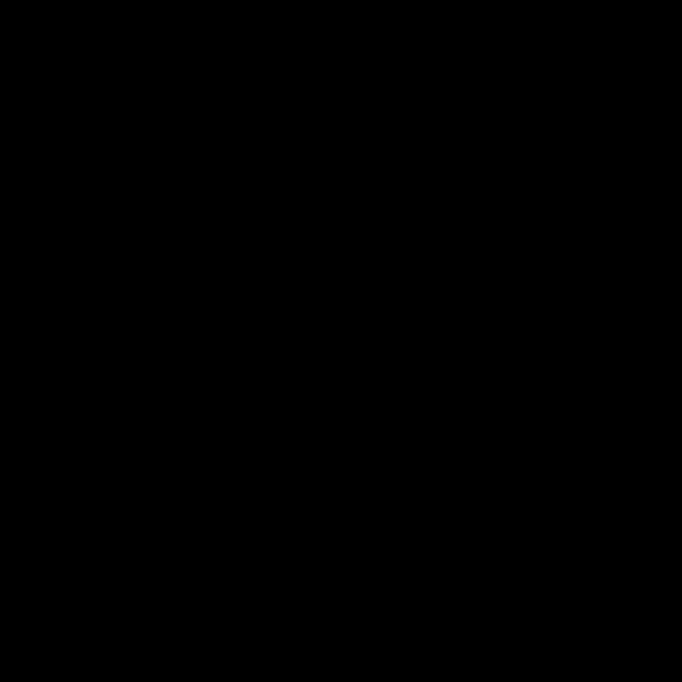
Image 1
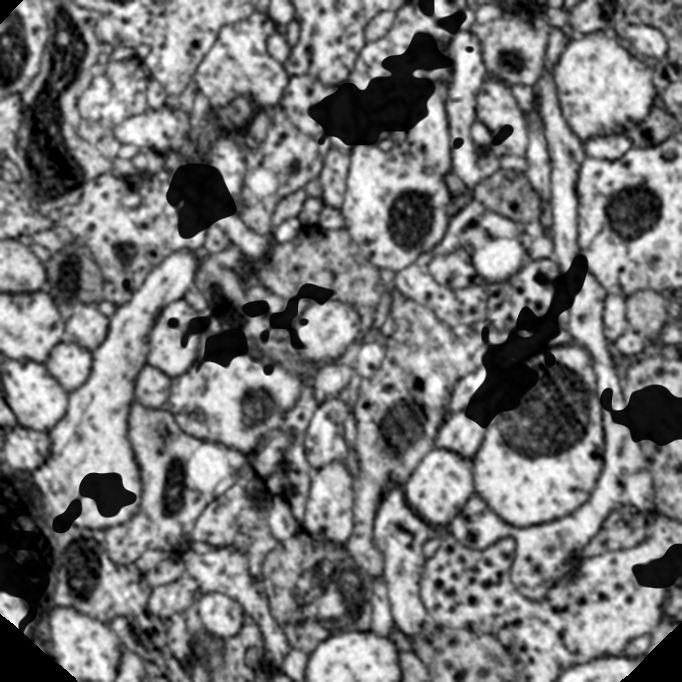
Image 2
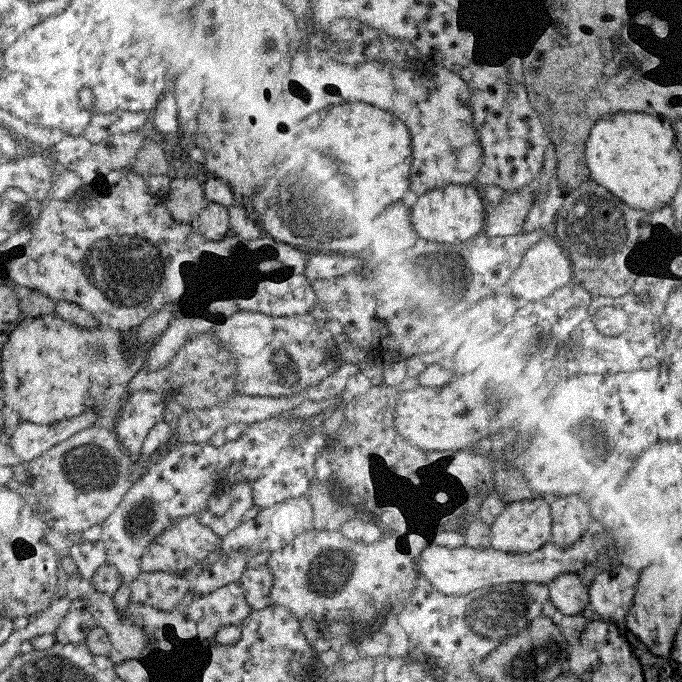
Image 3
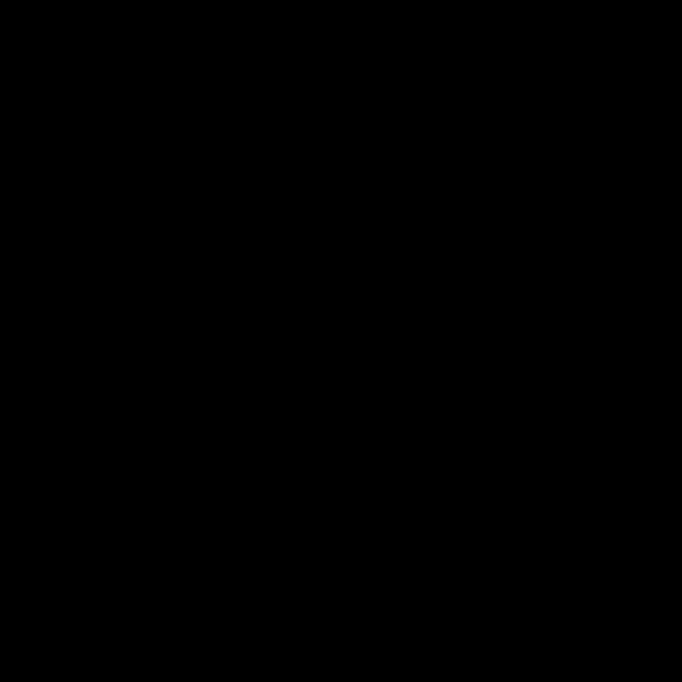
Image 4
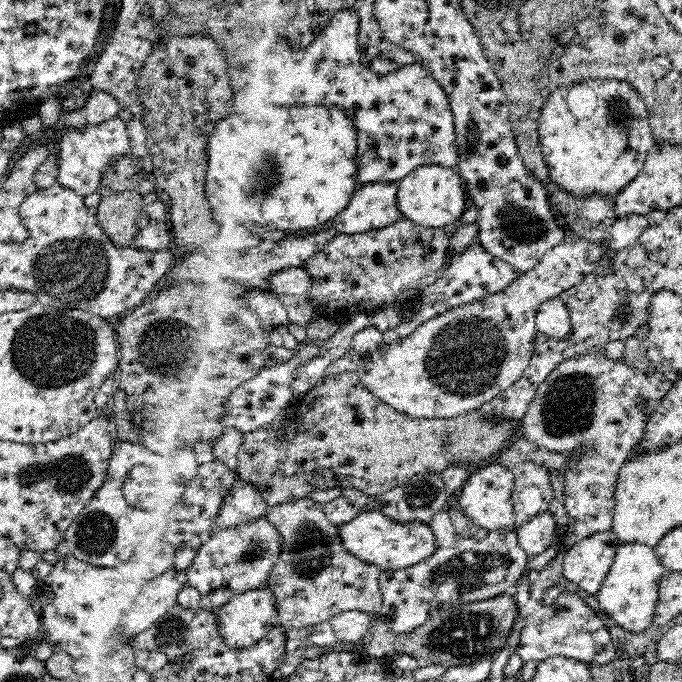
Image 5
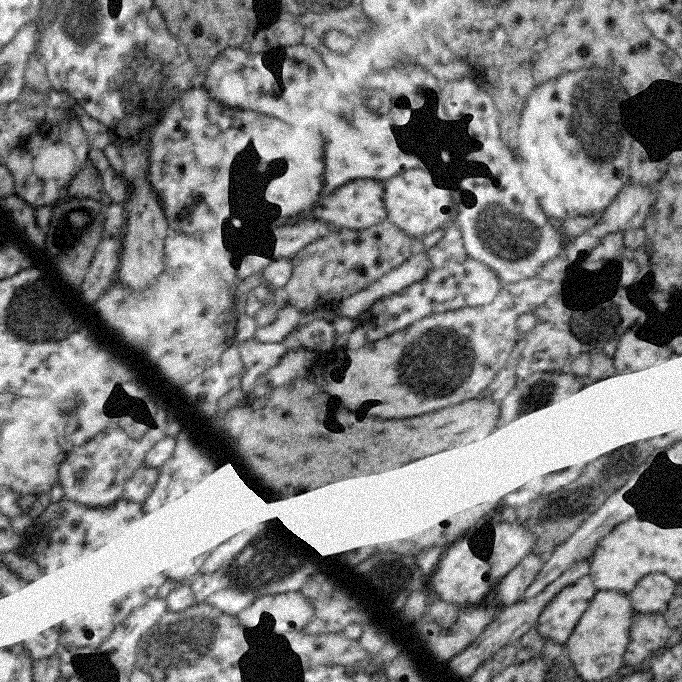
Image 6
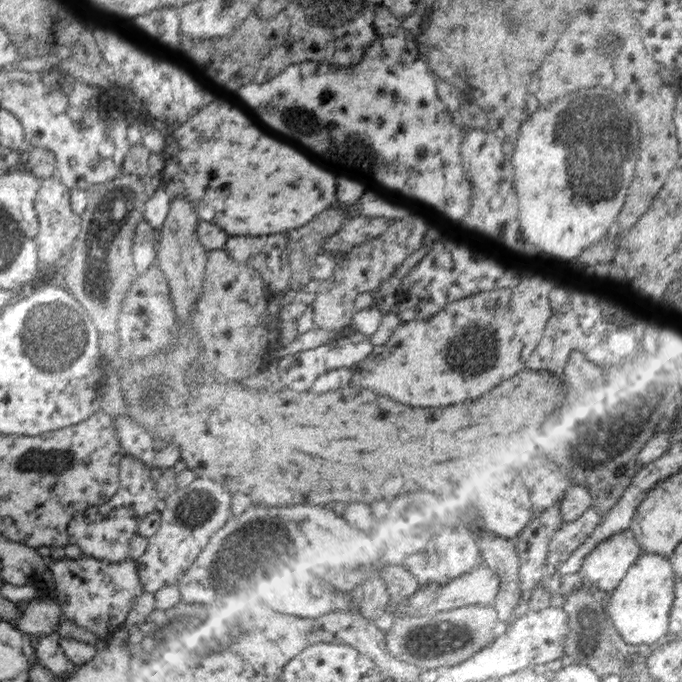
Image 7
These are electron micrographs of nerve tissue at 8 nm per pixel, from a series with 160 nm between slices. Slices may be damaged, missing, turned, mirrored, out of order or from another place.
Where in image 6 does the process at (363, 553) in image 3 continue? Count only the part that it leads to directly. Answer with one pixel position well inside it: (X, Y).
(339, 602)

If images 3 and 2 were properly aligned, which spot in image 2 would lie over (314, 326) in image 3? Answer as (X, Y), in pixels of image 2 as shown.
(462, 317)

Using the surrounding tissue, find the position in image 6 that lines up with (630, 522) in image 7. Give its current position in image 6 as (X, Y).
(592, 572)

